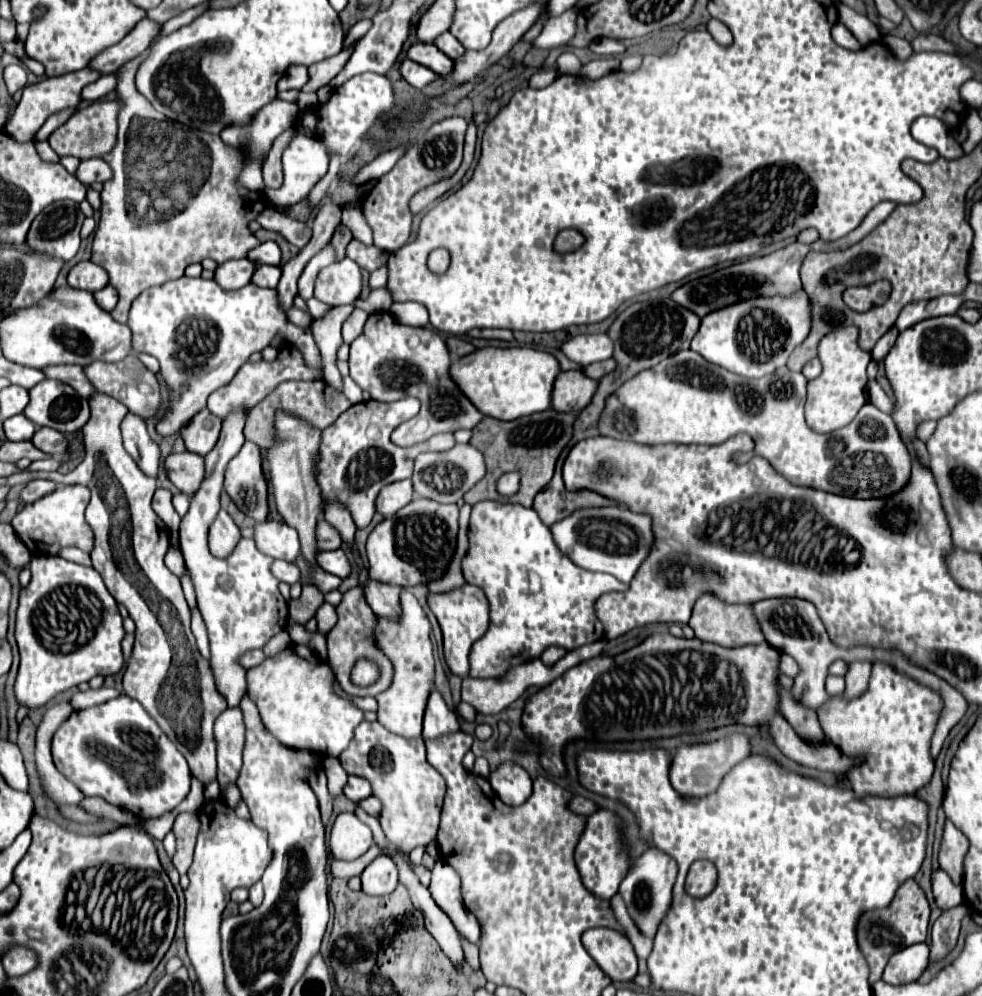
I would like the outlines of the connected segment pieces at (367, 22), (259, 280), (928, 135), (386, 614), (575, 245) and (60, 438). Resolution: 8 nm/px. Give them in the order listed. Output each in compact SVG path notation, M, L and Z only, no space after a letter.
M371 19L359 20L355 25L350 28L347 36L344 39L343 48L347 48L353 42L363 37L363 35L365 35L365 33L367 33L367 31L371 28L371 25Z
M257 265L257 271L253 275L253 283L259 285L259 287L269 287L269 289L275 289L277 283L281 279L281 269L279 267L273 267L273 265Z
M919 117L919 119L915 119L913 125L911 125L911 135L919 143L935 147L939 151L939 155L945 157L945 159L957 159L957 157L965 155L961 145L953 139L951 131L937 117Z
M367 571L361 573L361 583L365 585L367 603L375 611L375 615L397 623L401 619L401 603L399 603L401 589L395 587L395 585L369 581L367 579Z
M563 229L557 239L555 239L555 251L559 253L567 253L567 251L575 251L583 245L583 235L575 229Z
M39 427L31 441L37 449L41 449L47 455L63 455L67 453L67 447L69 447L67 437L51 427Z

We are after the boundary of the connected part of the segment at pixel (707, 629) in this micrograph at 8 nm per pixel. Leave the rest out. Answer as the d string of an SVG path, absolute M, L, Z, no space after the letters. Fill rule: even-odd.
M701 593L693 607L693 615L689 621L691 629L695 631L695 637L707 643L717 643L721 647L741 647L751 643L763 643L765 637L761 633L761 625L753 613L751 605L727 605L713 593Z

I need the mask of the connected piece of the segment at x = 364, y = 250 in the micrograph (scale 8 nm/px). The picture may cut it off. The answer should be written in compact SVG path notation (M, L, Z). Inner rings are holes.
M351 239L345 251L347 251L345 255L347 255L349 259L353 259L359 267L363 267L363 269L369 271L369 273L375 271L377 267L385 265L385 263L387 263L387 257L389 257L385 251L381 251L381 249L377 249L377 247L365 247L365 245L359 243L357 239Z

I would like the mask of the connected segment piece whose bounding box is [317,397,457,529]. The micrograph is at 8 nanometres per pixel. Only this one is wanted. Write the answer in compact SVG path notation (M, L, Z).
M405 397L393 403L381 401L363 401L349 407L339 419L323 429L321 435L321 465L317 481L321 485L323 499L339 499L351 511L353 521L359 529L367 527L375 513L375 499L379 491L399 479L407 479L413 475L413 461L423 451L447 451L457 441L453 433L433 435L429 441L413 447L399 447L391 443L391 433L397 425L411 419L419 413L419 401L415 397Z

